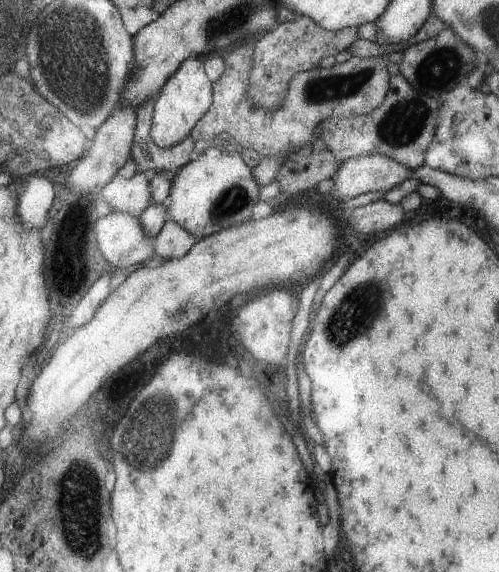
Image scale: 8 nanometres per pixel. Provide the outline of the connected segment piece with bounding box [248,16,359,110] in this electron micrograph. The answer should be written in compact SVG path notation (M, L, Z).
M296 16L293 21L276 24L274 30L268 31L254 45L249 95L266 110L277 110L285 97L290 79L297 72L318 67L325 56L335 56L342 50L349 50L350 45L359 38L358 29L359 27L346 27L329 31L310 17L300 16Z

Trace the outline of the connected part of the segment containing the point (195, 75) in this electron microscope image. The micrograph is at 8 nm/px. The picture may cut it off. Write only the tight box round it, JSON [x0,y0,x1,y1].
[150,57,213,150]

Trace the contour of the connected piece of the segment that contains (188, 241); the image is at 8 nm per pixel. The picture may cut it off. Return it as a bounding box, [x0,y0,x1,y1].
[153,219,198,260]

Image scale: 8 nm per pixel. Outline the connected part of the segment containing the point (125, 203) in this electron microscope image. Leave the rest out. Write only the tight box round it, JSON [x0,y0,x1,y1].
[99,172,152,218]

